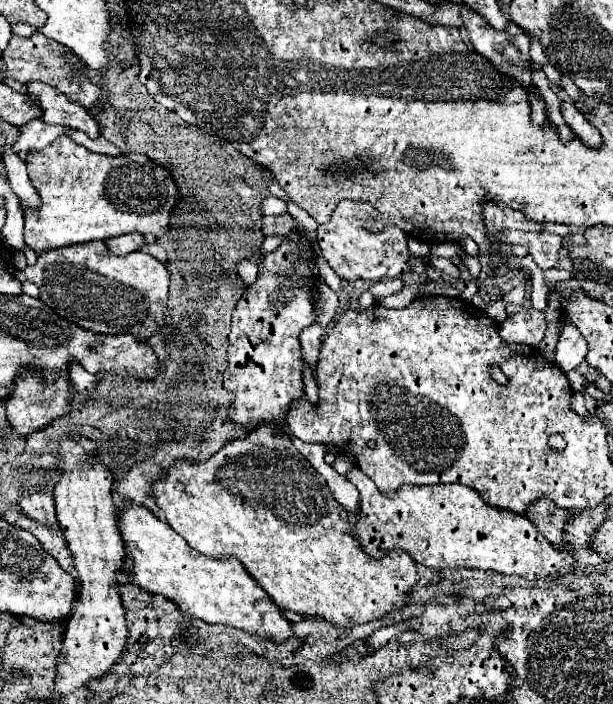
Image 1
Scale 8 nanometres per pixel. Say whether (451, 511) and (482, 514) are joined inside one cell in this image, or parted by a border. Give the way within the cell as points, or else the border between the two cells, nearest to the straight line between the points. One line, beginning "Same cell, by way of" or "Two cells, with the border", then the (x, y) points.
Same cell, by way of (466, 512)

